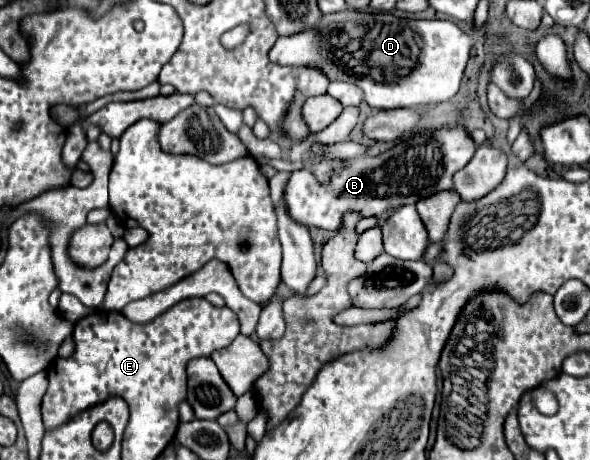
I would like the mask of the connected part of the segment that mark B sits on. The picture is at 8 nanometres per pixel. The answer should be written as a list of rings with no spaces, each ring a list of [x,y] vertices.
[[[465,126],[423,130],[399,142],[391,150],[371,158],[351,158],[333,170],[329,182],[319,182],[311,170],[297,170],[291,174],[285,200],[293,220],[305,226],[317,226],[337,232],[343,224],[345,212],[355,212],[361,218],[381,216],[405,204],[417,204],[425,196],[443,190],[453,190],[453,174],[461,170],[475,154],[475,142]]]

